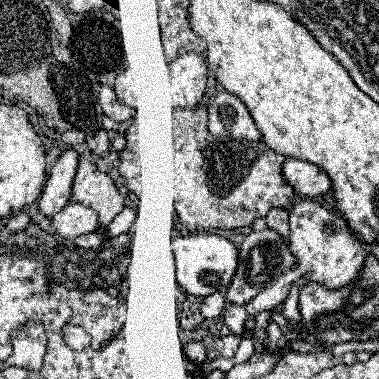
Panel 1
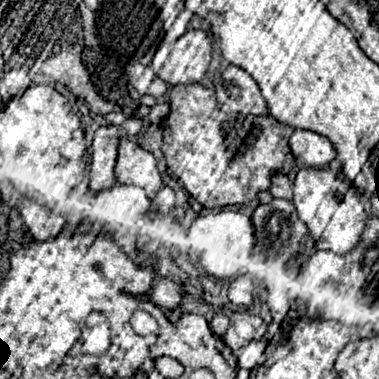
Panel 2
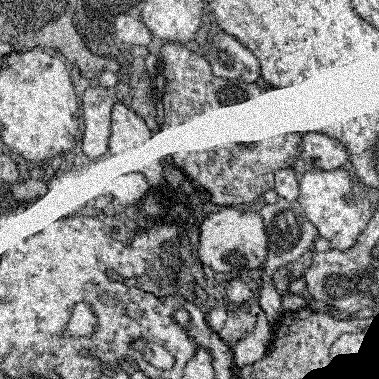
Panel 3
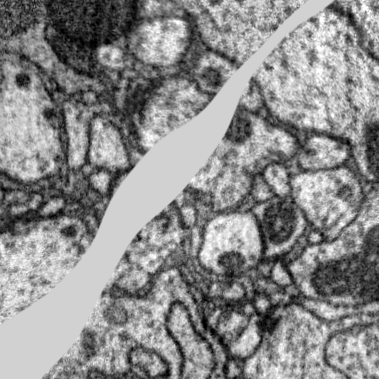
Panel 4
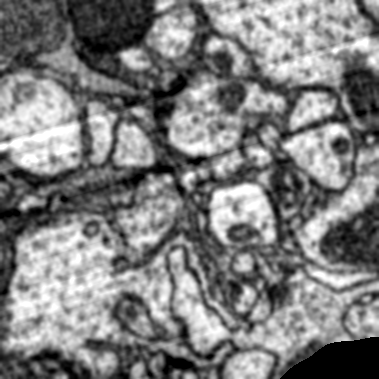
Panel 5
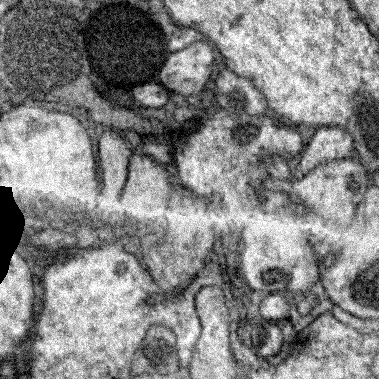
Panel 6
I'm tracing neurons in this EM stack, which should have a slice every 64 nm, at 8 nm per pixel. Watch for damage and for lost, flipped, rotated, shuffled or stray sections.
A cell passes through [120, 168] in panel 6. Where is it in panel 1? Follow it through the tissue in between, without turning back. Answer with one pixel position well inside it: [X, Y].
[56, 195]

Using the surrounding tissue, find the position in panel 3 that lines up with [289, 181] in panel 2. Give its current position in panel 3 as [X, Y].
[296, 186]

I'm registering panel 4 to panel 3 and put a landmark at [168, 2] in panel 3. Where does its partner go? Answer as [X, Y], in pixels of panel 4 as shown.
[155, 32]

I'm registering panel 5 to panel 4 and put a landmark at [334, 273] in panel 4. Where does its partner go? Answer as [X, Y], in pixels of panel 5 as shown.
[345, 242]

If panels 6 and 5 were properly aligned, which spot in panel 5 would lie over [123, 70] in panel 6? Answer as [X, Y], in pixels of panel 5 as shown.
[108, 34]

